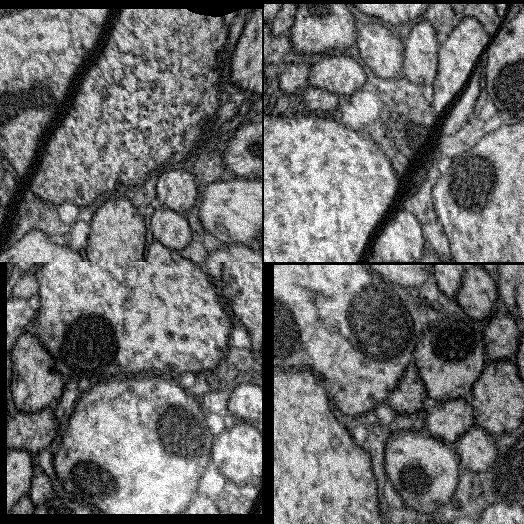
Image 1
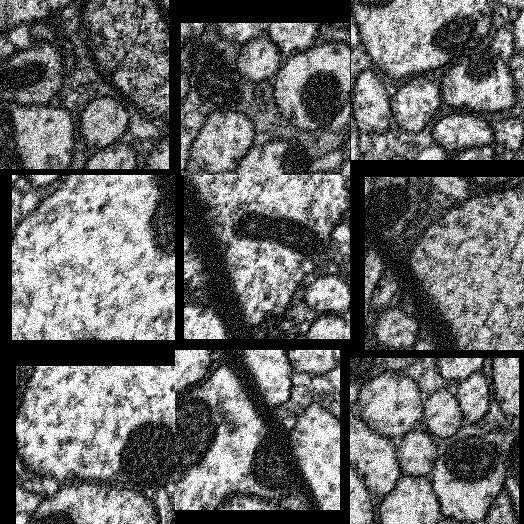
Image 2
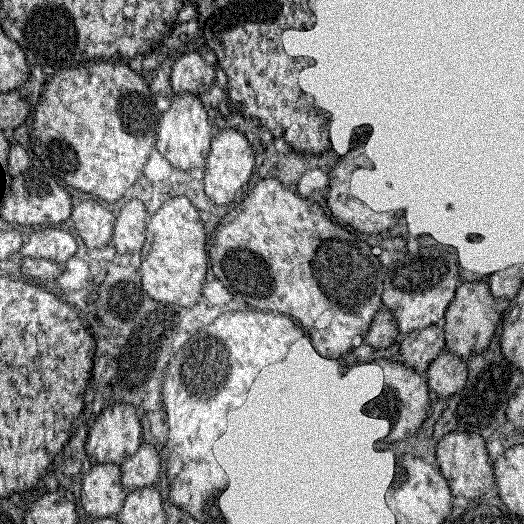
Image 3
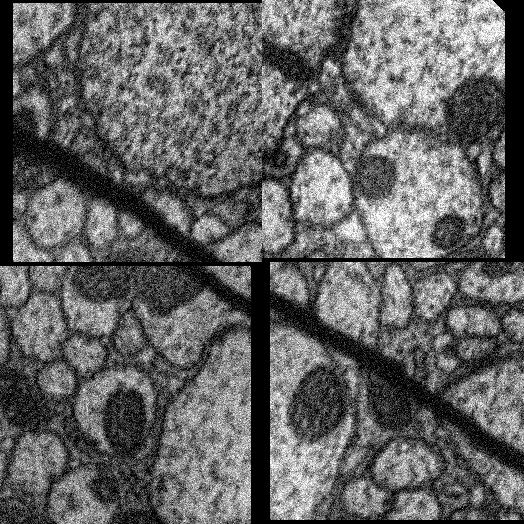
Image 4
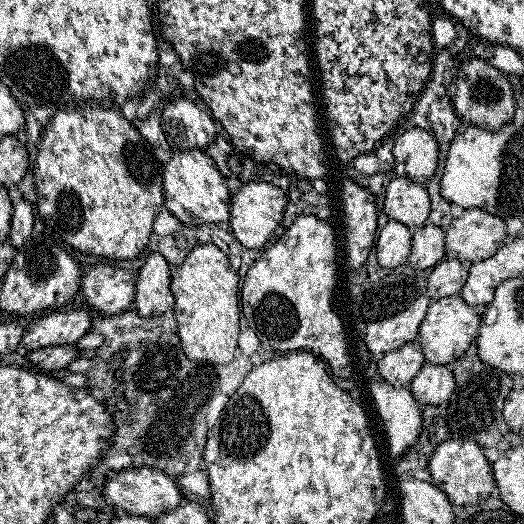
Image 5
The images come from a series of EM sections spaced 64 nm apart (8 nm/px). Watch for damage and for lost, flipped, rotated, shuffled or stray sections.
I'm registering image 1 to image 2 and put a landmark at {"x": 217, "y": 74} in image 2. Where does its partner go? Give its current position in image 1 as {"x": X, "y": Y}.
{"x": 514, "y": 467}

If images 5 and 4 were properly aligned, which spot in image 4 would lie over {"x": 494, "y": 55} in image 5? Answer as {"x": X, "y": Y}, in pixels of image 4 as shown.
{"x": 17, "y": 83}

